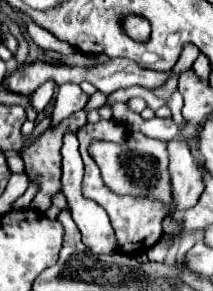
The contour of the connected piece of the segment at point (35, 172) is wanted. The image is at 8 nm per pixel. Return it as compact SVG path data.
M77 111L53 131L45 131L39 139L23 147L21 159L25 163L25 173L31 181L37 179L41 185L31 201L33 209L43 213L51 205L51 195L61 189L61 139L67 129L77 131L83 123L87 123L85 111Z

